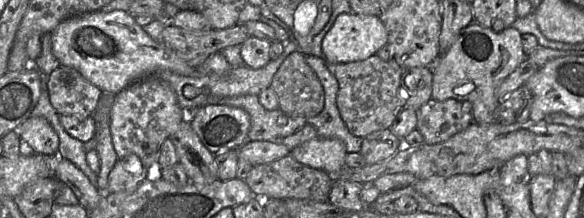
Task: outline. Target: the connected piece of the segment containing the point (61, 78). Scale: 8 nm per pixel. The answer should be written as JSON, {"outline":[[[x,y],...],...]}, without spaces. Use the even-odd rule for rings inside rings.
{"outline":[[[61,64],[47,76],[47,90],[56,112],[74,117],[92,117],[102,94],[76,69]]]}

